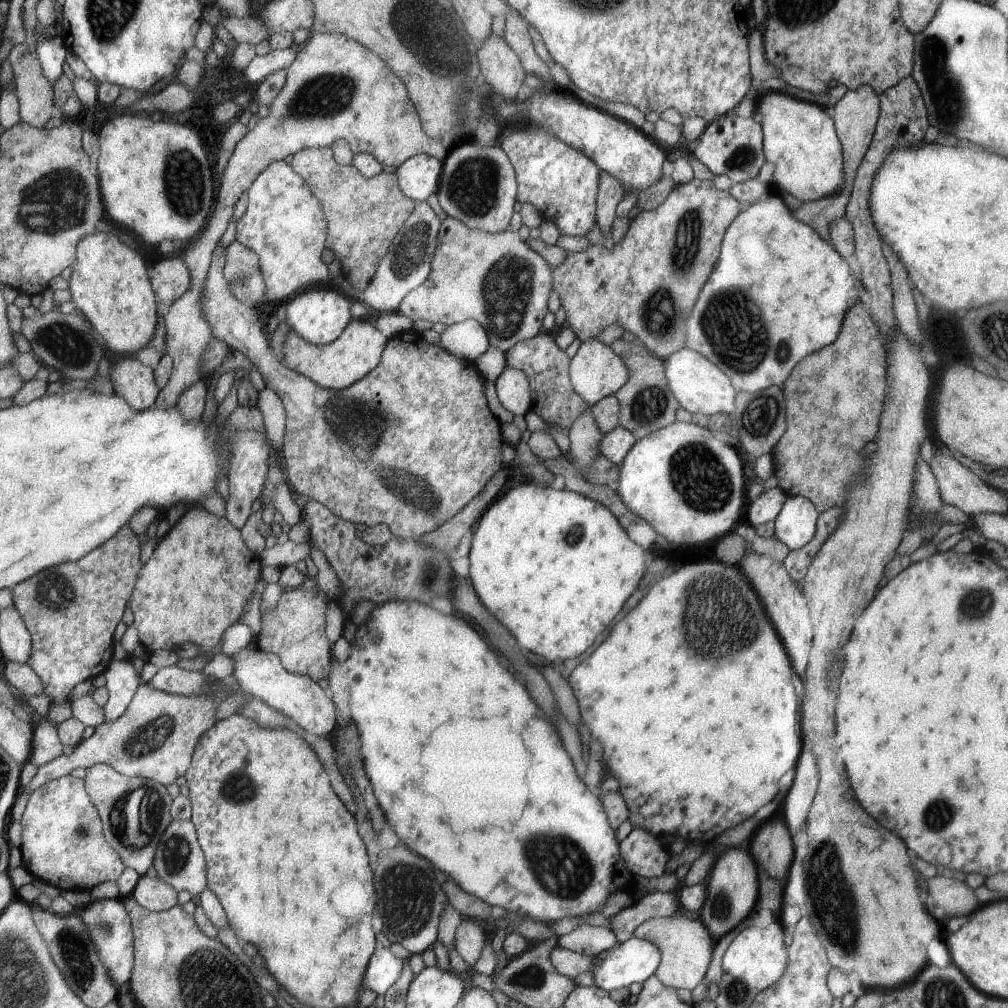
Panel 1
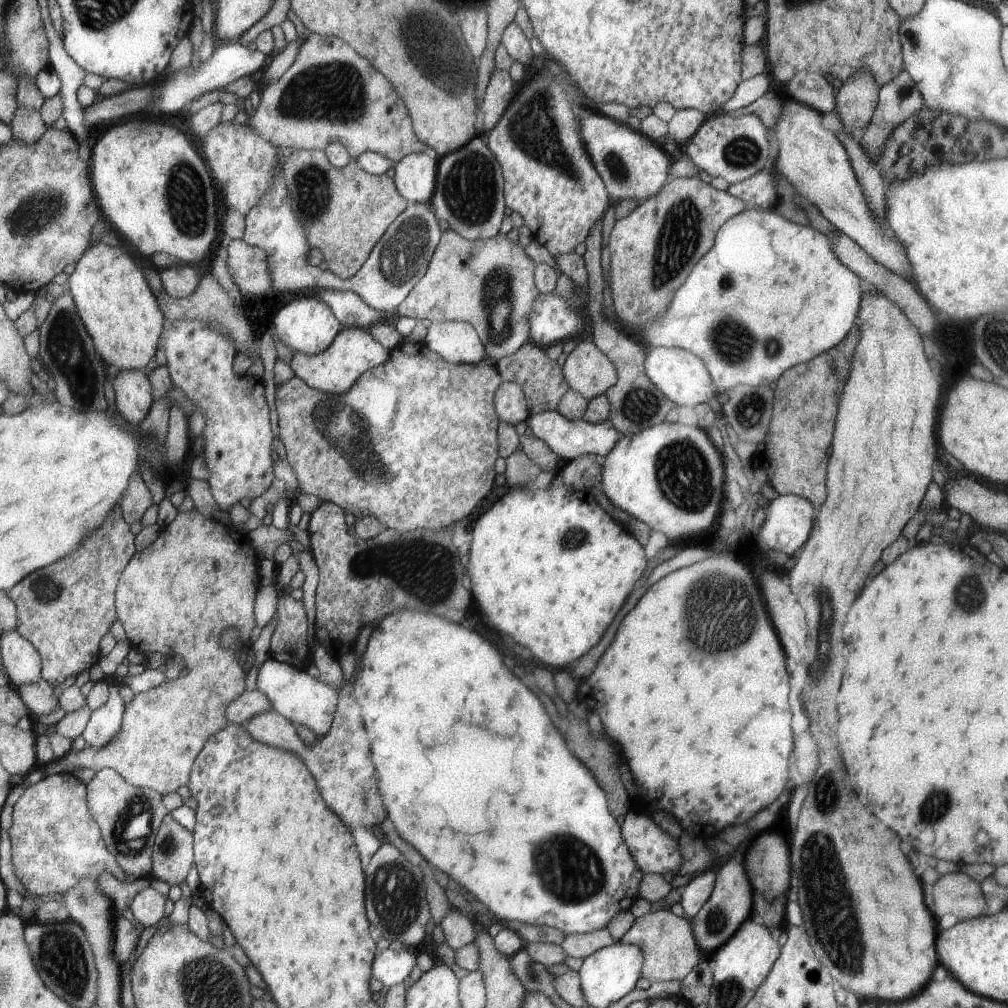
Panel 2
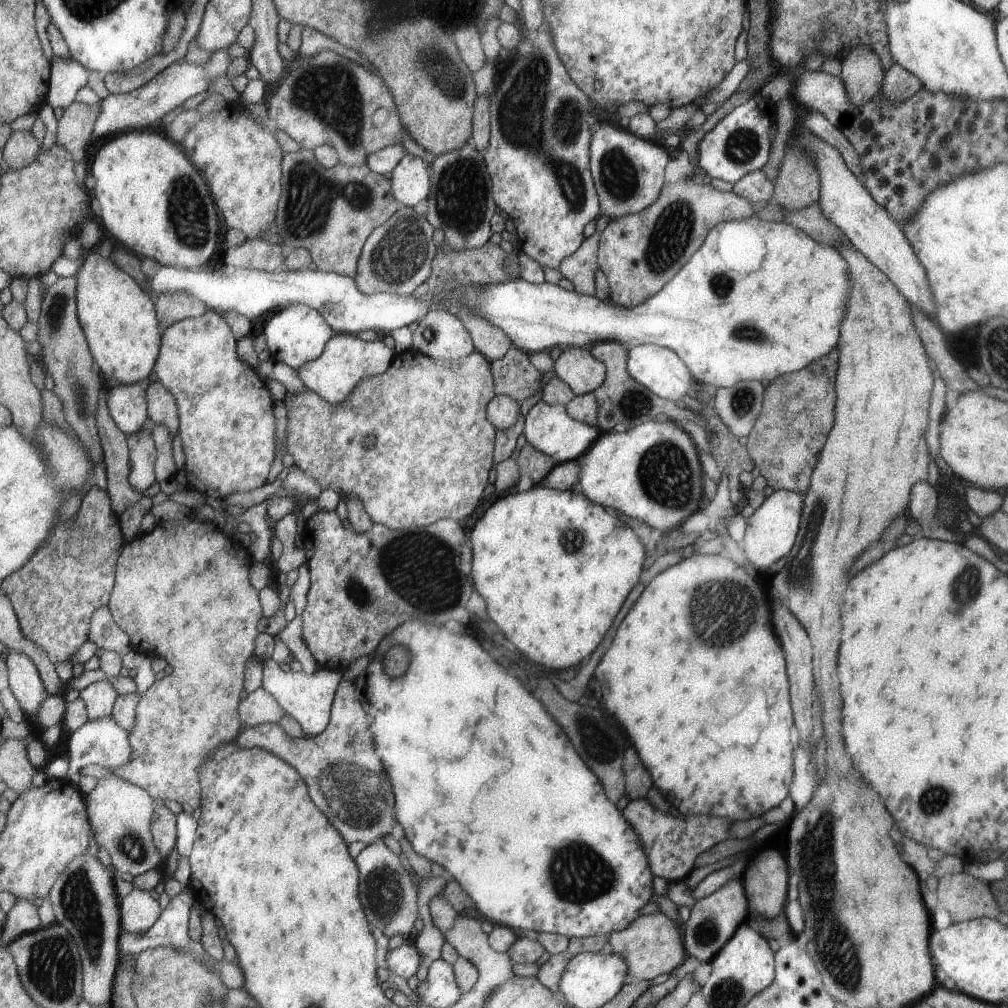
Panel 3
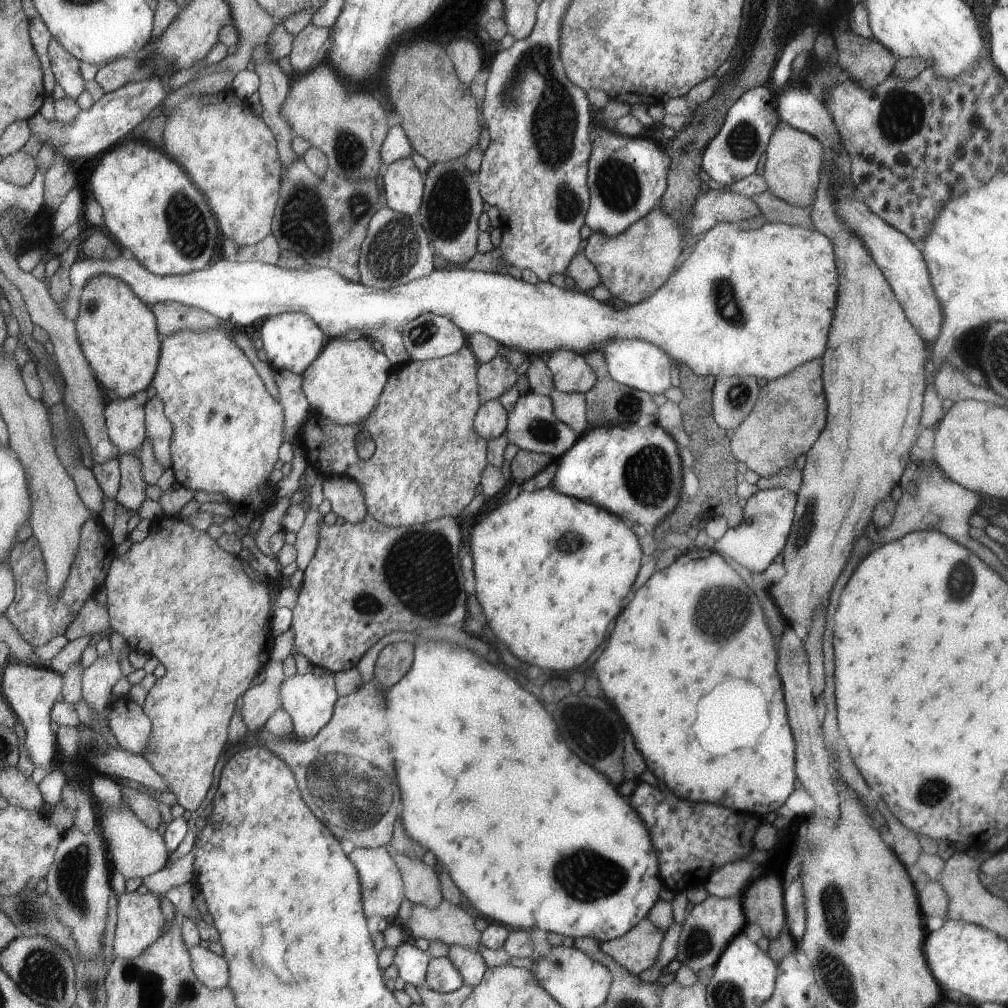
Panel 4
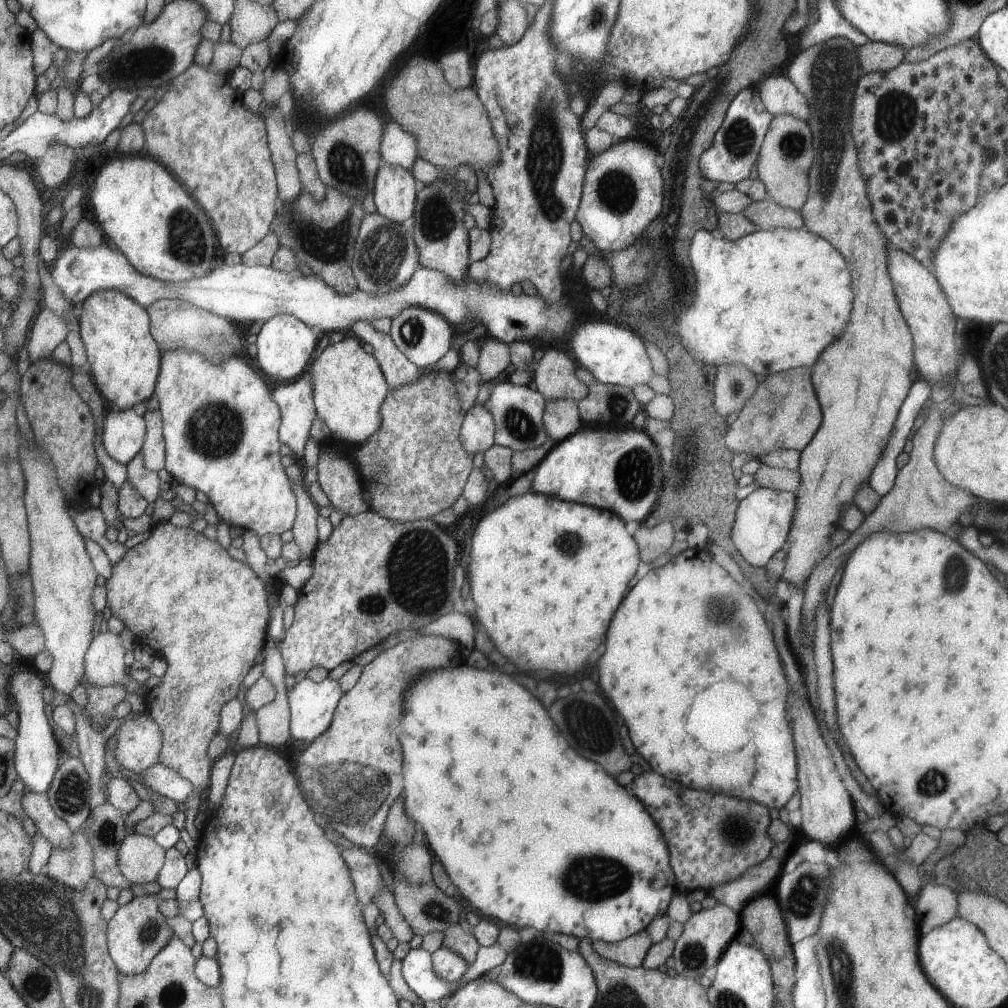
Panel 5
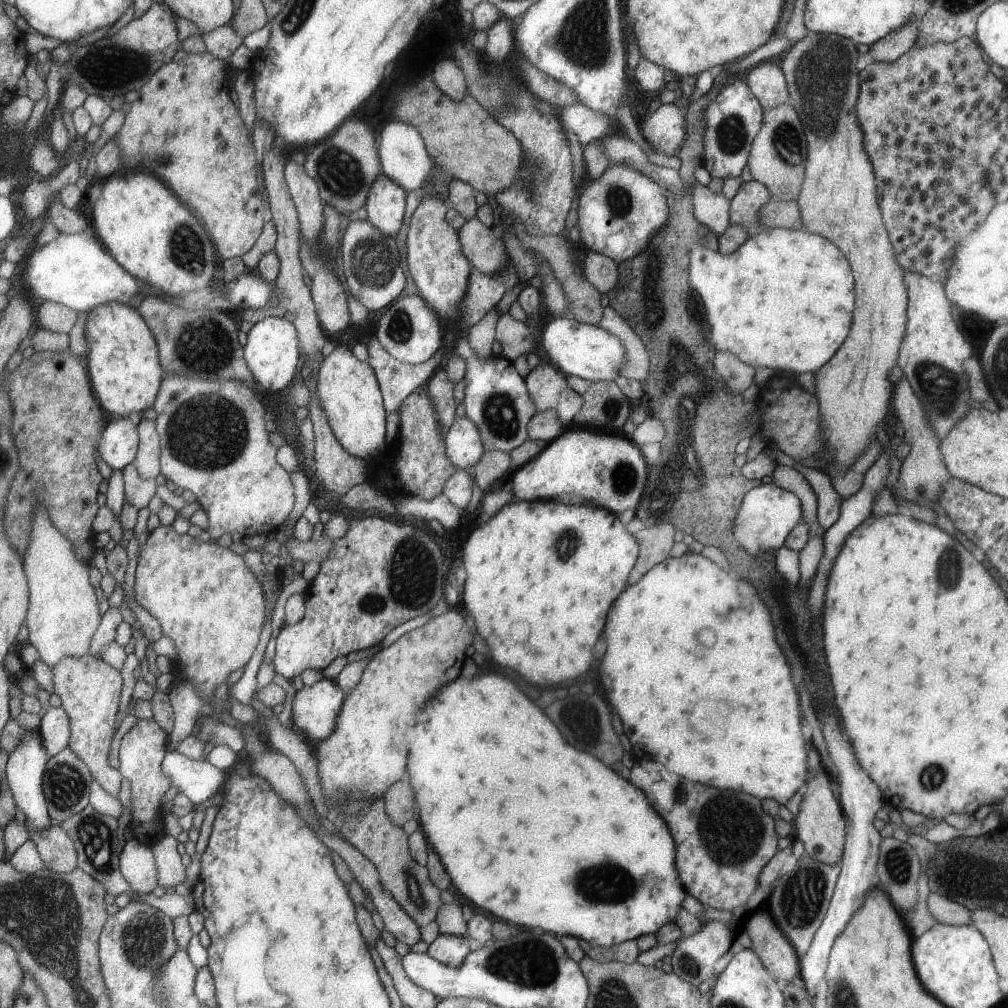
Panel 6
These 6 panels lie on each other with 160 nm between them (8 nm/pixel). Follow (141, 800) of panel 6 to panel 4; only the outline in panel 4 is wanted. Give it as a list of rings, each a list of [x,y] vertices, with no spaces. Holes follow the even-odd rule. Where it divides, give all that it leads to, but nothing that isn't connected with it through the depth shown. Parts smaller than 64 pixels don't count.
[[[125,695],[111,704],[108,722],[119,745],[135,754],[144,754],[153,732],[153,721],[144,707]]]

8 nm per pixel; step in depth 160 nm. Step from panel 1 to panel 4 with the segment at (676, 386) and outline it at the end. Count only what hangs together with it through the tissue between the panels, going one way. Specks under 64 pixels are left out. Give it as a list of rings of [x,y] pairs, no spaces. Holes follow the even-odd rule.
[[[610,339],[603,344],[599,350],[604,354],[606,367],[612,379],[619,384],[627,385],[631,388],[638,388],[647,394],[663,394],[671,384],[669,384],[669,370],[671,370],[671,359],[658,346],[633,339]]]

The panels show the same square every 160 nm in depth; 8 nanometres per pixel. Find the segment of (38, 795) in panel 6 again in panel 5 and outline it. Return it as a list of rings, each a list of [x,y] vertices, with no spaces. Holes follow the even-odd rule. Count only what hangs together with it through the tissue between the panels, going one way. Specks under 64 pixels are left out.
[[[18,671],[11,678],[11,696],[19,713],[18,737],[16,738],[15,766],[18,776],[26,784],[27,791],[48,792],[50,784],[59,768],[61,744],[54,733],[55,727],[49,723],[47,702],[43,700],[49,680],[37,676],[35,672]]]

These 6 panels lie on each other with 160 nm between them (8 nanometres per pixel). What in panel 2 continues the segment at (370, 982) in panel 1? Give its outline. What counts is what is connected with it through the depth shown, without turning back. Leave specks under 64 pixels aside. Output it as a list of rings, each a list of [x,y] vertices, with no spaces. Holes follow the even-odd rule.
[[[410,948],[396,952],[384,949],[380,954],[374,956],[374,962],[370,966],[370,976],[380,980],[382,986],[393,987],[394,984],[407,978],[416,963],[417,957]]]

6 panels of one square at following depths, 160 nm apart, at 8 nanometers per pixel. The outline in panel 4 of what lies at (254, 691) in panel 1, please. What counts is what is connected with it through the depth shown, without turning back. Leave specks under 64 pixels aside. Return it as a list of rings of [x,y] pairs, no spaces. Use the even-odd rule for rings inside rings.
[[[297,672],[283,681],[280,686],[280,697],[283,710],[293,717],[295,736],[299,739],[312,739],[329,722],[330,716],[333,714],[334,704],[339,696],[332,673],[317,676],[317,674],[302,675]]]

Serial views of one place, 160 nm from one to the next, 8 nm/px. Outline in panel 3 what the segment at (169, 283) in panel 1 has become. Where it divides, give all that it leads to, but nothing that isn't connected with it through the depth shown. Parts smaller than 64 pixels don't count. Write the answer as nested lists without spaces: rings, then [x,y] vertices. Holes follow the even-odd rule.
[[[169,291],[155,298],[161,328],[169,328],[176,322],[203,316],[210,308],[197,297],[185,291]]]

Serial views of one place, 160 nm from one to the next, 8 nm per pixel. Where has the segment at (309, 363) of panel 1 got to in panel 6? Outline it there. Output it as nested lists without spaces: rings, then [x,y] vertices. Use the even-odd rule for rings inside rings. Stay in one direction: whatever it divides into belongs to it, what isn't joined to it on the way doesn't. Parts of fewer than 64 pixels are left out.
[[[337,342],[332,351],[323,356],[320,367],[318,368],[318,397],[323,405],[330,429],[337,439],[337,442],[351,455],[368,462],[371,457],[379,455],[385,450],[385,410],[381,401],[381,393],[377,388],[376,376],[370,364],[359,361],[351,354],[349,343]]]

